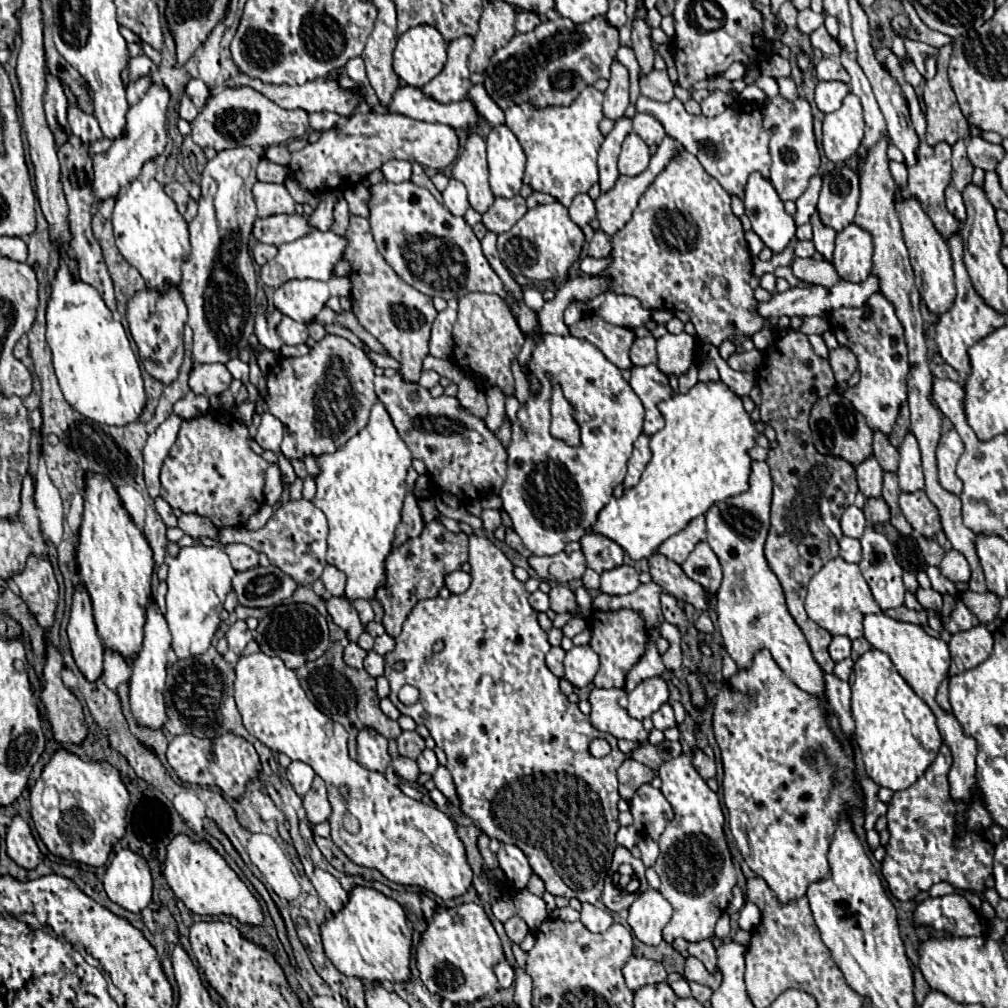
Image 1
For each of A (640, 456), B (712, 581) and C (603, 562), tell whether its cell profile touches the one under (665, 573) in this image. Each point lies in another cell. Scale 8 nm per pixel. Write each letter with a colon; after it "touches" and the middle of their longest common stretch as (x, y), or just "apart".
A: apart
B: touches (694, 580)
C: apart

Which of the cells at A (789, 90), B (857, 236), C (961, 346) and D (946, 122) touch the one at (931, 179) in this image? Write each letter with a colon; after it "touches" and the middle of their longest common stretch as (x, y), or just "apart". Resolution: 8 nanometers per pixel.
A: apart
B: apart
C: touches (951, 233)
D: touches (938, 143)

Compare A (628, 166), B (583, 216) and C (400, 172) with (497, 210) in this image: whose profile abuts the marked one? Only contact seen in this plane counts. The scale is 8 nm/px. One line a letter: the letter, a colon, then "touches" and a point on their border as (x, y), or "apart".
A: apart
B: apart
C: apart

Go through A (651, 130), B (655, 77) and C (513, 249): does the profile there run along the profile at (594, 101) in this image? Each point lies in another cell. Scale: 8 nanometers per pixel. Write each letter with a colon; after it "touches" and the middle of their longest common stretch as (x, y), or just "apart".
A: apart
B: apart
C: touches (561, 203)

